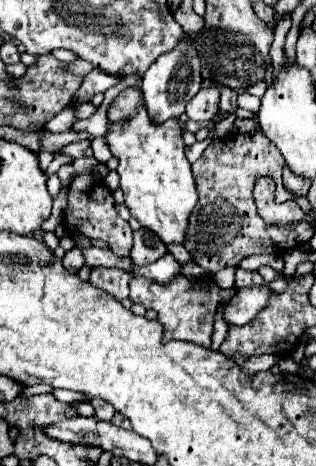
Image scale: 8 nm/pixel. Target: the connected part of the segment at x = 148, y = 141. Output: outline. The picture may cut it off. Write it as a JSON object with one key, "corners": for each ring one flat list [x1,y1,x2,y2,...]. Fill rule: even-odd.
{"corners":[[141,106,137,116,133,116,125,128,119,124,109,126,107,144,113,156,119,158,119,186,125,194,125,204,131,210,131,216,137,218,143,228,157,234,163,244,183,244,189,216,199,200,199,190,185,156,177,118,167,120,165,124,153,124,145,106]]}

